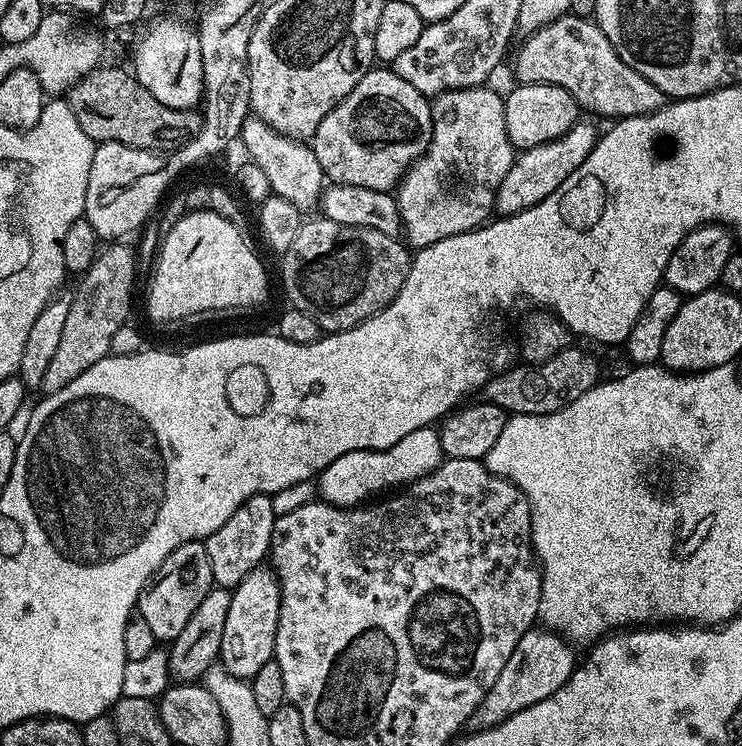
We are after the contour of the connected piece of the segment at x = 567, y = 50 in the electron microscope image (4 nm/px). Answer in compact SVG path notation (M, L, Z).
M571 14L560 16L536 32L525 35L516 52L516 76L520 84L553 84L575 98L593 117L612 116L613 121L648 116L664 107L666 97L654 82L642 78L610 46L595 19Z

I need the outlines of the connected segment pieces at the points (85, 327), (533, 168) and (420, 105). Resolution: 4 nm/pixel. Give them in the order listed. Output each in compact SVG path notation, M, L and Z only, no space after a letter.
M124 242L109 243L105 247L108 249L104 248L97 255L90 270L79 277L80 285L76 288L76 296L71 297L70 315L66 317L66 327L62 330L62 342L58 342L58 350L54 350L54 359L46 370L42 385L45 393L57 392L62 390L62 386L70 386L78 374L86 374L94 362L109 355L114 333L123 324L129 323L128 311L132 308L132 287L136 284L138 257L126 245Z
M588 118L577 119L574 127L566 130L566 134L542 146L523 149L513 159L510 170L506 170L506 178L502 178L502 186L498 186L496 191L495 211L500 216L513 216L522 210L530 210L530 206L542 202L542 198L550 198L550 194L554 194L554 190L558 190L558 186L562 186L562 182L566 182L566 178L570 178L570 174L574 174L582 162L586 162L596 145L598 131L591 124L591 119L584 119Z
M376 66L322 118L310 146L318 158L318 166L322 166L332 184L392 192L412 163L424 155L430 141L432 106L429 97L414 90L406 78L398 78L396 72Z

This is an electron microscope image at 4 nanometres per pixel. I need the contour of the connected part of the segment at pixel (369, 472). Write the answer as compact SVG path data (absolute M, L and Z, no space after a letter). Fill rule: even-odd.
M435 427L413 430L402 438L402 442L394 442L394 446L386 450L354 450L350 454L342 454L342 458L334 458L334 462L330 462L318 477L318 496L323 503L354 508L379 497L383 488L399 489L430 474L444 459L440 433Z

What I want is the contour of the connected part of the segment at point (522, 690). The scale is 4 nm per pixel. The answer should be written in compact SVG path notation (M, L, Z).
M534 626L526 634L522 634L502 674L498 674L498 682L494 682L494 686L476 709L475 723L478 722L480 728L492 728L495 724L501 724L506 718L518 714L518 710L526 710L526 706L534 706L542 702L542 698L550 698L550 694L561 688L576 669L578 656L572 651L574 651L573 645L560 633L543 626Z

